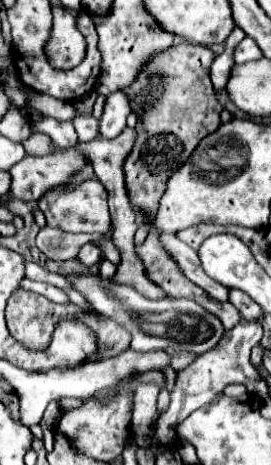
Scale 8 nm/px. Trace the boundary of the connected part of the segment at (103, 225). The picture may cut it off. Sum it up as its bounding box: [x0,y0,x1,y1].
[39,181,111,233]

